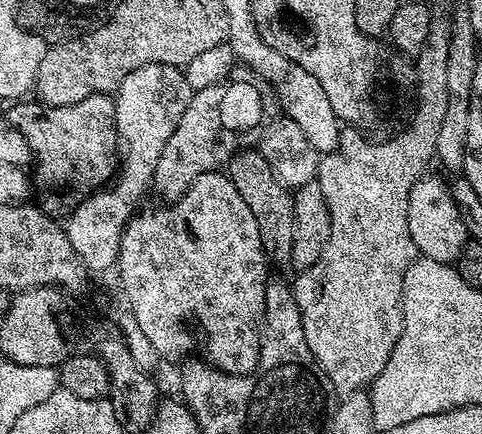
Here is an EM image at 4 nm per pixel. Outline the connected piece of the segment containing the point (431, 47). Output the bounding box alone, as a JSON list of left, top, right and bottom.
[293,22,450,397]

